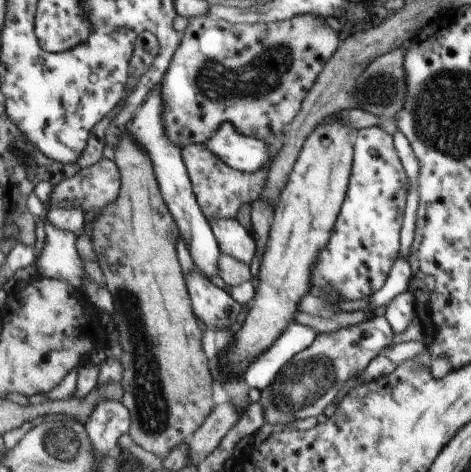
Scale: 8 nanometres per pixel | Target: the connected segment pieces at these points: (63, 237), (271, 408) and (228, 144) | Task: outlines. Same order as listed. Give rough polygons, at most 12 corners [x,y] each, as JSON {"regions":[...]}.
{"regions":[[[31,192],[27,208],[45,230],[36,266],[40,276],[62,279],[80,290],[85,266],[78,233],[46,220]],[[383,315],[319,333],[261,391],[265,420],[321,417],[389,347]],[[225,124],[209,150],[251,173],[271,163],[265,140]]]}

